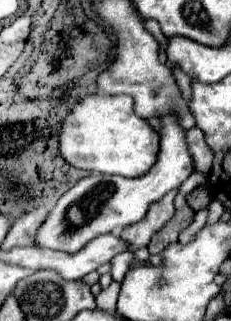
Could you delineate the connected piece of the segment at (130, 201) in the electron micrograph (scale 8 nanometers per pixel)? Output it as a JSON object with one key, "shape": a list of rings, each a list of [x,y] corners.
{"shape":[[[169,114],[161,118],[161,152],[157,164],[141,178],[129,180],[121,176],[107,176],[107,174],[91,174],[79,180],[69,192],[65,192],[55,208],[49,212],[45,222],[39,226],[35,234],[35,246],[61,250],[67,254],[79,252],[87,242],[95,236],[109,234],[123,230],[145,218],[149,206],[161,200],[169,190],[177,190],[193,172],[193,160],[187,150],[183,128],[177,124],[175,116]]]}

